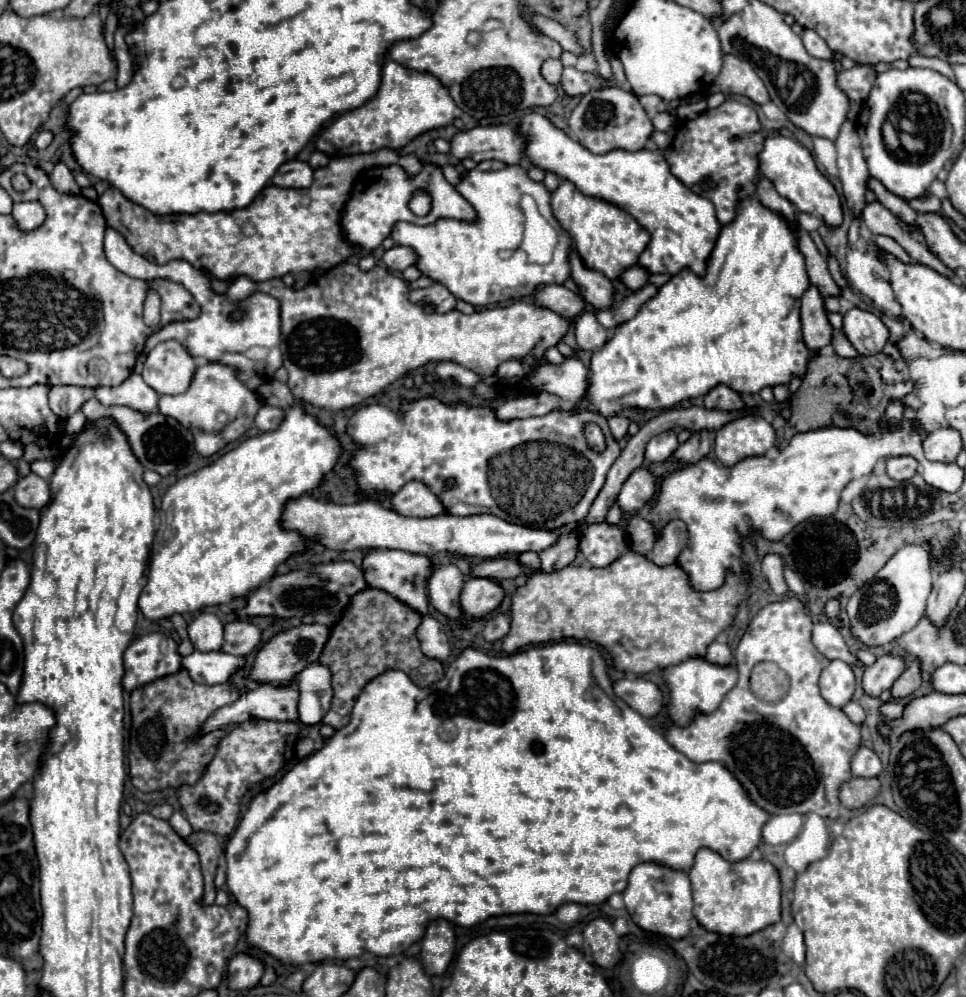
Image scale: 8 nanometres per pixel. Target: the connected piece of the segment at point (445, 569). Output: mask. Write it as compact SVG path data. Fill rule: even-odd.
M436 566L428 576L430 604L448 618L462 618L458 604L460 590L464 586L464 574L454 566Z

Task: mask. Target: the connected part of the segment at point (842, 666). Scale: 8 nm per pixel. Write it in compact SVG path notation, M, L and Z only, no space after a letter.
M832 660L822 676L820 676L820 692L824 700L836 708L842 708L854 694L856 688L856 678L844 660Z

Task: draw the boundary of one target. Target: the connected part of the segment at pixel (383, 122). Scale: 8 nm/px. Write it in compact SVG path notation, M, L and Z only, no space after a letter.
M388 60L382 66L382 82L378 92L364 106L334 118L318 134L316 150L330 158L376 152L380 148L398 150L428 130L452 124L460 114L462 110L454 104L448 90L432 74L408 70L398 62Z

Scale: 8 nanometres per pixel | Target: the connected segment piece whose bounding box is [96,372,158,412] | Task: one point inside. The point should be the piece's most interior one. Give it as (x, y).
(135, 393)

